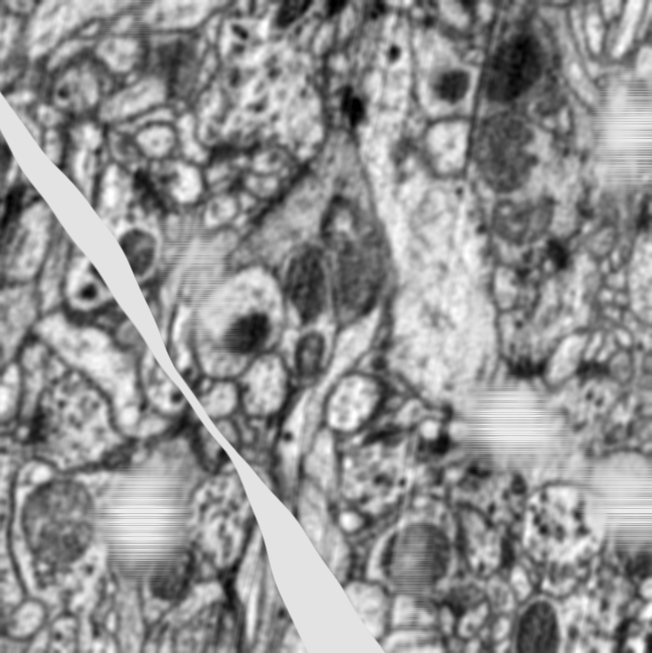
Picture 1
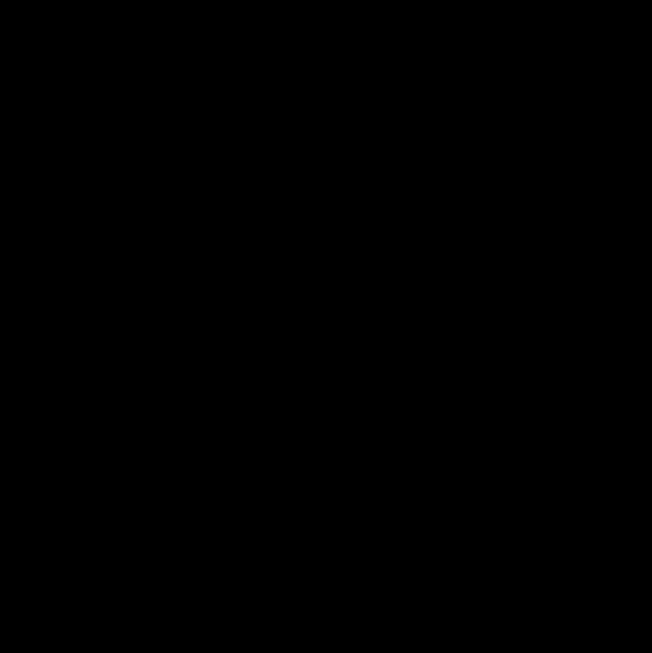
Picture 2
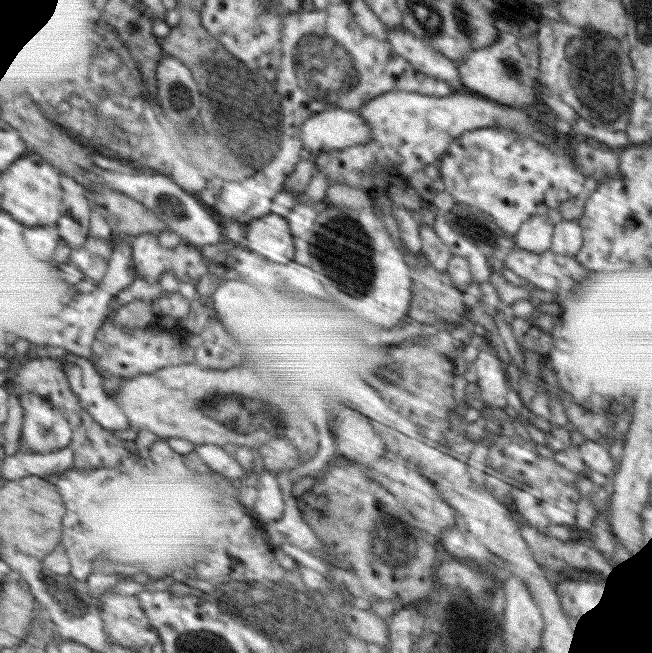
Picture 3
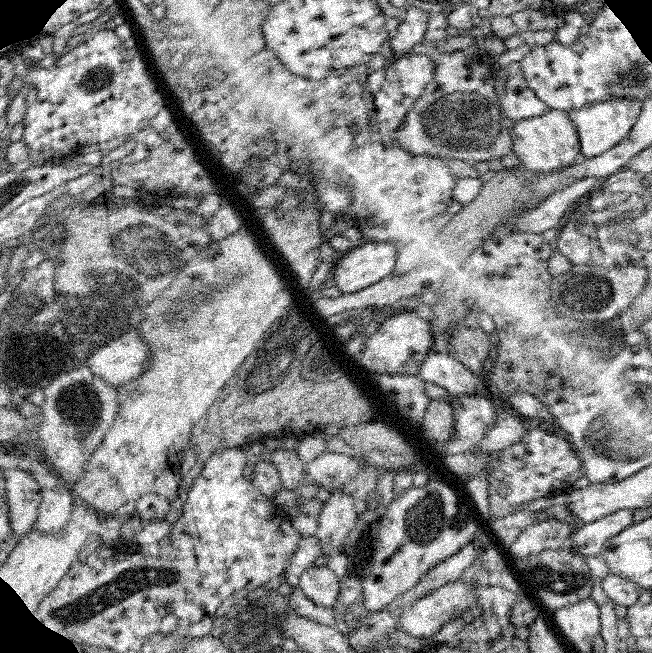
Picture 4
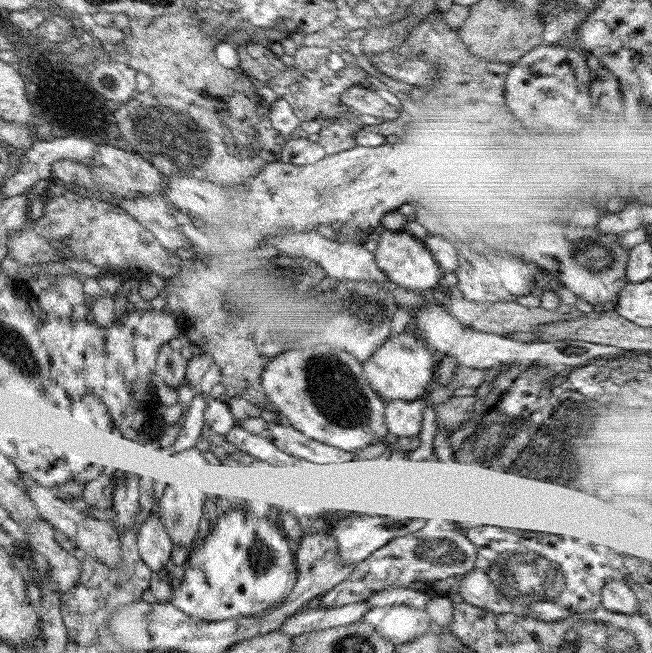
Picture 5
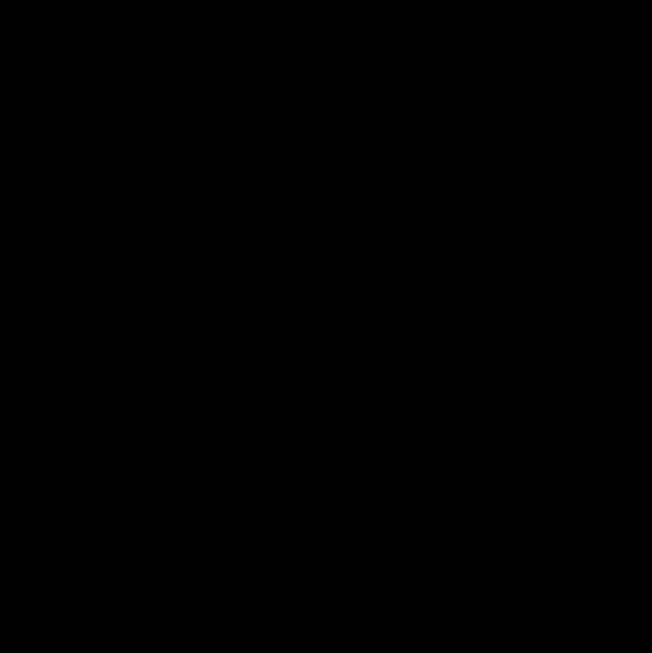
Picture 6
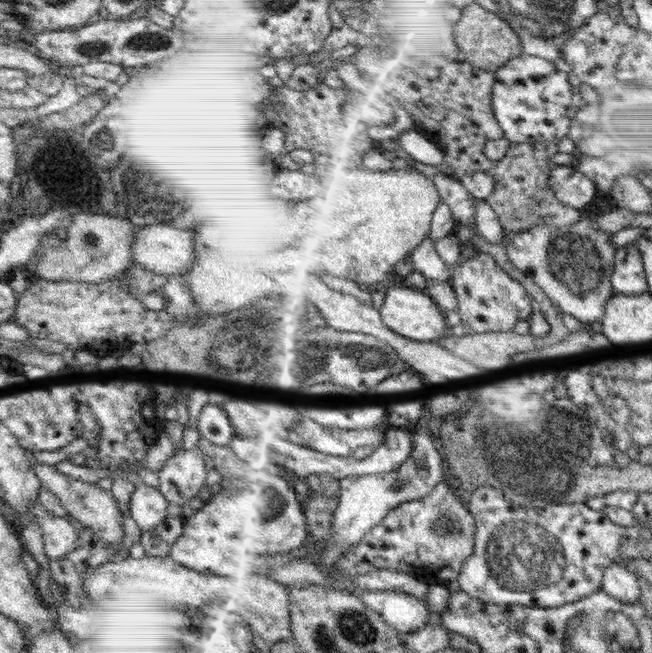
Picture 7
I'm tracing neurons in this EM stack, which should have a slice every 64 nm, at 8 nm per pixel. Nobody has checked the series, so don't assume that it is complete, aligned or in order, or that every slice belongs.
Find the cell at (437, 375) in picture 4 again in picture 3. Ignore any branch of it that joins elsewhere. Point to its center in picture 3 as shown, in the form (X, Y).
(299, 218)

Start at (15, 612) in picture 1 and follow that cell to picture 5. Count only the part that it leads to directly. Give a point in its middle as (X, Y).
(616, 597)

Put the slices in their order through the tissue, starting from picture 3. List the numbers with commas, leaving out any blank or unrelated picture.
3, 5, 7, 1, 4

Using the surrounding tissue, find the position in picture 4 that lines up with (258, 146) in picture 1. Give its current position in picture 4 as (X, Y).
(261, 493)

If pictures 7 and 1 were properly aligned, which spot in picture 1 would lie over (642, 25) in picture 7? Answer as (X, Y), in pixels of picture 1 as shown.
(629, 639)

